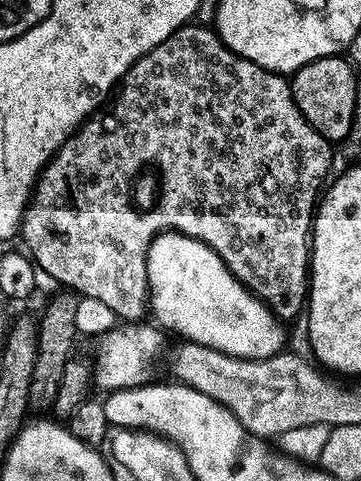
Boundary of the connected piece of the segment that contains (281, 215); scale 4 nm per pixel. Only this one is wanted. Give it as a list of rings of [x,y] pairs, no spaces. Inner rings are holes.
[[[188,22],[170,36],[165,38],[153,50],[136,62],[123,75],[118,85],[119,97],[111,104],[111,116],[104,120],[91,118],[74,134],[68,136],[59,151],[52,156],[33,188],[26,212],[23,213],[21,237],[27,243],[29,253],[36,269],[47,276],[52,276],[64,289],[78,294],[80,297],[97,298],[97,302],[105,302],[109,310],[123,322],[139,322],[148,315],[149,293],[147,291],[147,251],[160,232],[183,232],[194,240],[205,242],[215,253],[227,263],[227,268],[233,273],[244,288],[250,288],[280,320],[290,322],[299,311],[304,311],[309,300],[309,261],[311,258],[311,237],[313,221],[317,211],[317,201],[321,189],[328,179],[327,171],[331,168],[332,145],[318,132],[308,120],[303,117],[297,102],[291,93],[291,86],[286,75],[270,72],[223,45],[223,41],[210,27],[202,28],[196,22]],[[146,164],[155,164],[159,171],[159,201],[155,208],[148,212],[134,212],[127,191],[131,188],[131,179],[142,170]]]

